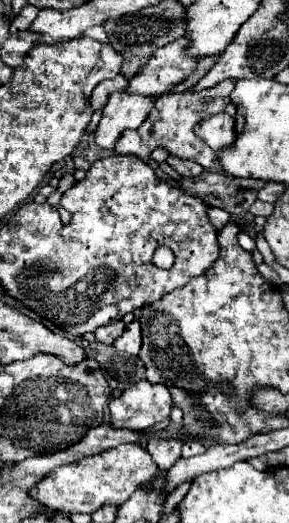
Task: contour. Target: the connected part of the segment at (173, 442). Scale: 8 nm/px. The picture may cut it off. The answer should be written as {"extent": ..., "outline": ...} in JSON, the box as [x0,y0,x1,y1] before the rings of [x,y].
{"extent":[146,438,184,472],"outline":[[[150,438],[146,444],[146,450],[152,456],[152,460],[158,464],[160,472],[164,472],[180,458],[182,444],[184,442],[180,438],[160,438],[160,440]]]}

